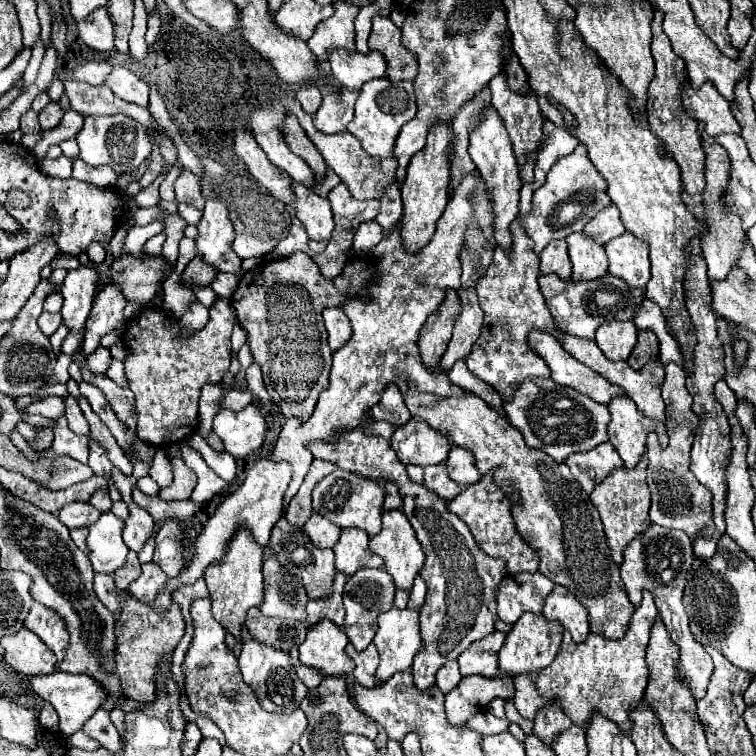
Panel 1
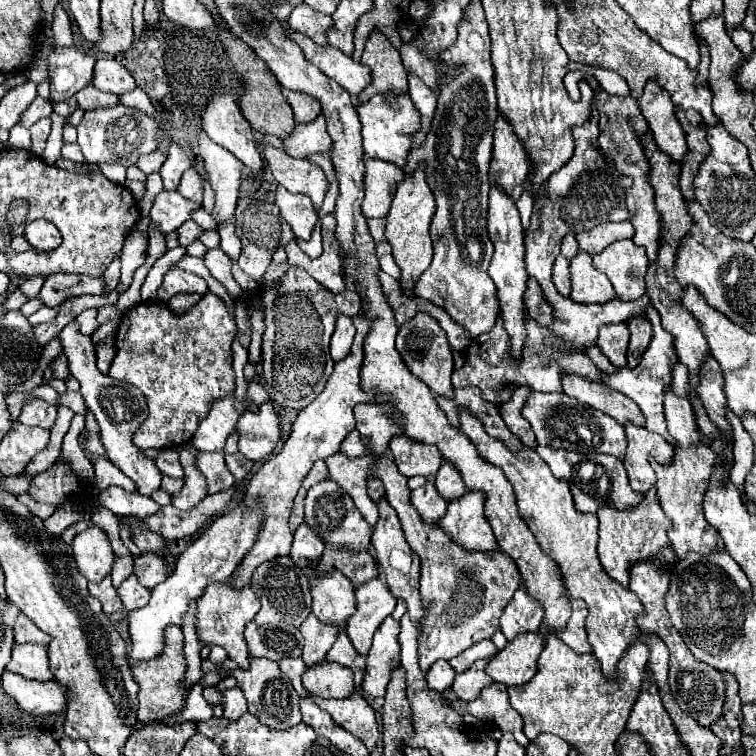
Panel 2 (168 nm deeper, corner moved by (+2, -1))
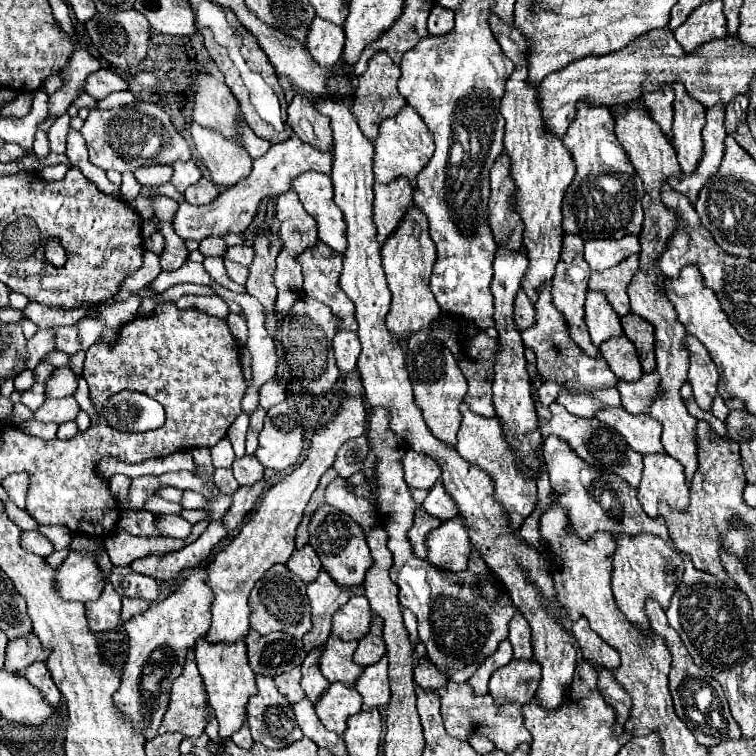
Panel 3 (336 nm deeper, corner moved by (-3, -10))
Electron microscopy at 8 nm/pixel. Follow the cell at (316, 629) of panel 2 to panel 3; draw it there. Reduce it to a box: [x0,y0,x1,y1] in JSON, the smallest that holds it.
[301,648,329,704]

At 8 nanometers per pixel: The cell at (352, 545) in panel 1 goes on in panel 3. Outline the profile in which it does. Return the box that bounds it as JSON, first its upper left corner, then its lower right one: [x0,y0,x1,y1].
[303,570,353,652]

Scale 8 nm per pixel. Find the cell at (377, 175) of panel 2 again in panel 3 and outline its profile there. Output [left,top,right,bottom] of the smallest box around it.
[373,178,413,244]

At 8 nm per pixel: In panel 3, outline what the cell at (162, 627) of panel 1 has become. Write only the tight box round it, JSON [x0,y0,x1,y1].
[159,650,211,738]

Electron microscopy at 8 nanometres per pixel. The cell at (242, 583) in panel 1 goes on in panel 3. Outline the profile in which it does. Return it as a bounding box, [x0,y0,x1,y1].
[195,638,257,738]

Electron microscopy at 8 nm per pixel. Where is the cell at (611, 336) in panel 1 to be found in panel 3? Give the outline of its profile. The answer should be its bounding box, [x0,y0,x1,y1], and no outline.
[599,336,643,382]

